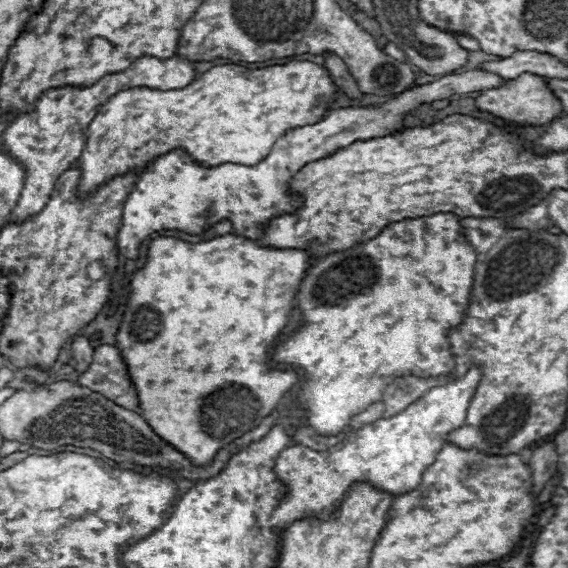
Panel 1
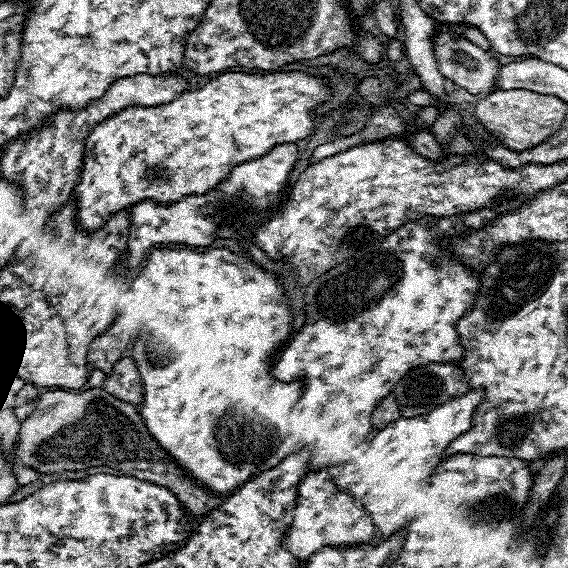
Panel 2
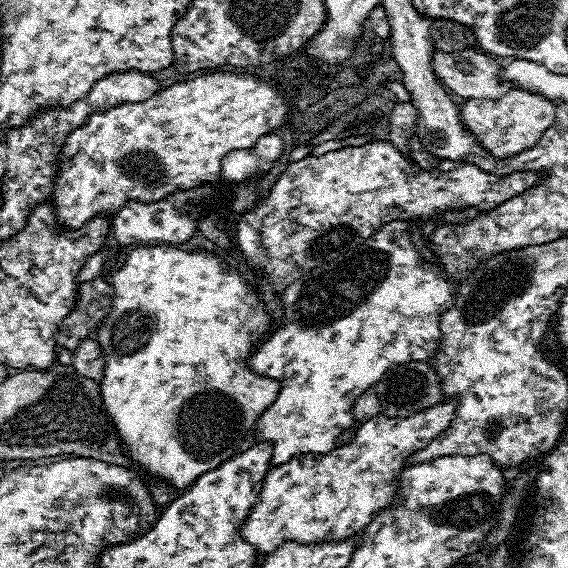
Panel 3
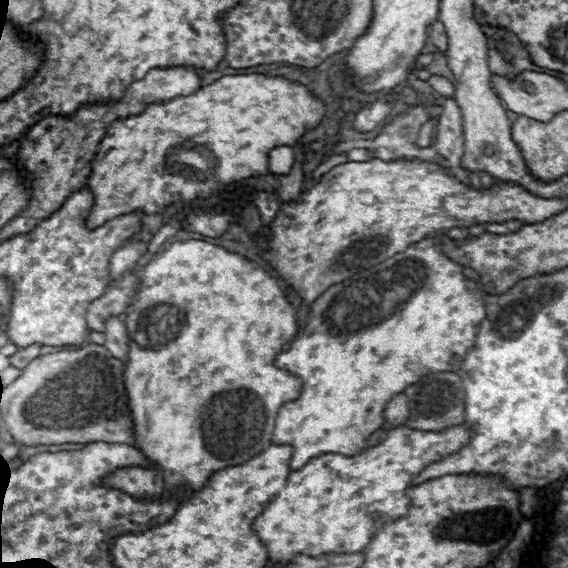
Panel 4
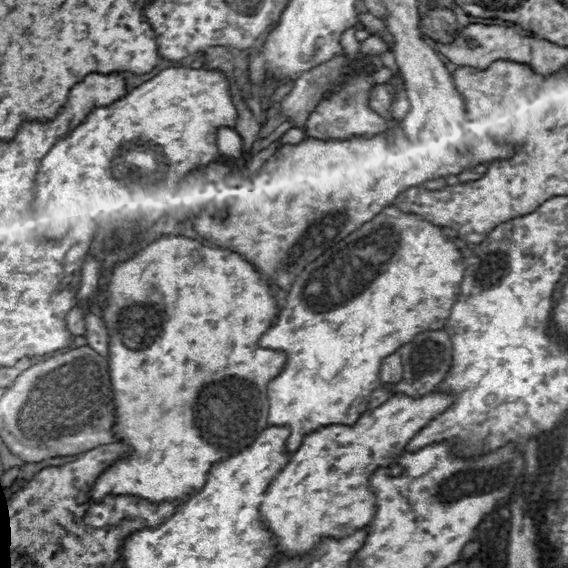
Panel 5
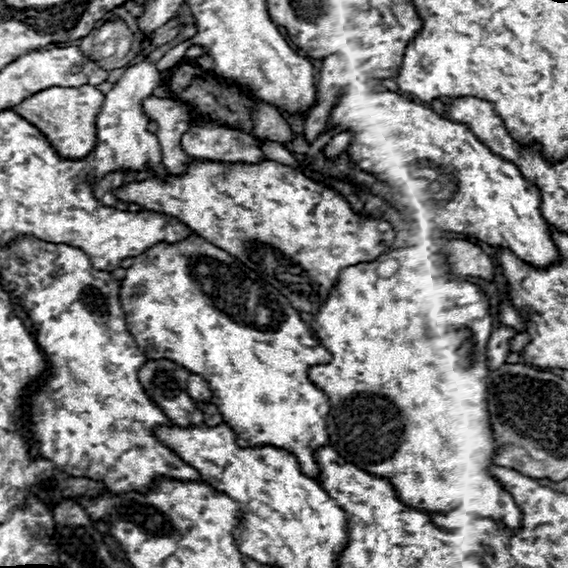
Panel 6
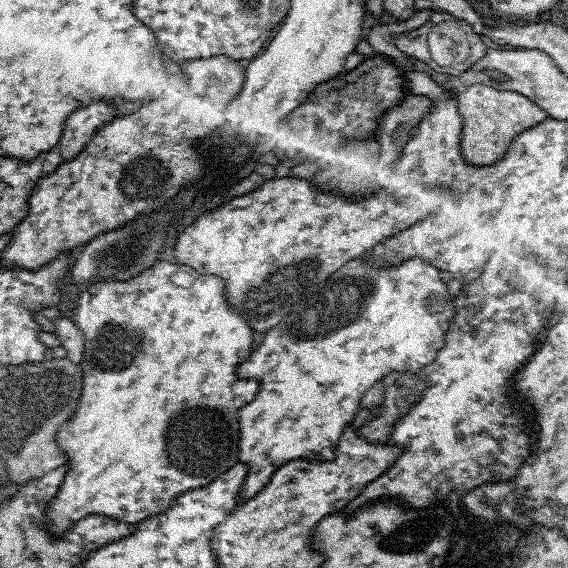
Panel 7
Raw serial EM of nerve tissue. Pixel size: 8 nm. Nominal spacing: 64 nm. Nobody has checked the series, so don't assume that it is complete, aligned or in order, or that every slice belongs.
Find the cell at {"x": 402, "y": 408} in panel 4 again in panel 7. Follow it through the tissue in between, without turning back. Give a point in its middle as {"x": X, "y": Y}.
{"x": 375, "y": 396}

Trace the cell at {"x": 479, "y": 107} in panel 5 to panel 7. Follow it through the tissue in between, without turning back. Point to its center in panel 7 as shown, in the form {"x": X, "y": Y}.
{"x": 492, "y": 119}

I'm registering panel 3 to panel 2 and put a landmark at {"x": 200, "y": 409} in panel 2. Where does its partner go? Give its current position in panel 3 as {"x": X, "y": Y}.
{"x": 170, "y": 395}

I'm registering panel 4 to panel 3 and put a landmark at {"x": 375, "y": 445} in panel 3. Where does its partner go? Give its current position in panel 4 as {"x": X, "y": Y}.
{"x": 401, "y": 452}

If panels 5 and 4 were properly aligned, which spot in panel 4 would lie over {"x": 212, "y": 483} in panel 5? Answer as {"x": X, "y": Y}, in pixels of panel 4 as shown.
{"x": 204, "y": 494}

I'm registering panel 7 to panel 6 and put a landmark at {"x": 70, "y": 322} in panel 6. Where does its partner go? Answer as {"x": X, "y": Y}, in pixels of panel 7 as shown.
{"x": 501, "y": 333}

